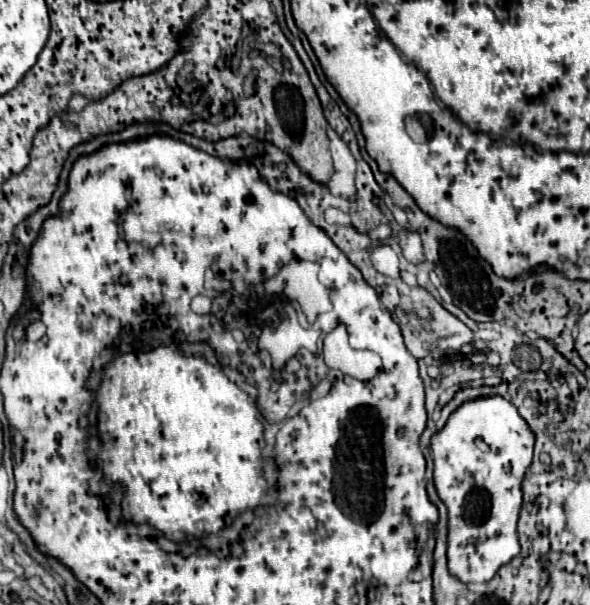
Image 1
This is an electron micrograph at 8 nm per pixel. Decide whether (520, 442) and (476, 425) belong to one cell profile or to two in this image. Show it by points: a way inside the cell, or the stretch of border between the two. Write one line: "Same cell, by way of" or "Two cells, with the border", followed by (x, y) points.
Same cell, by way of (498, 434)

